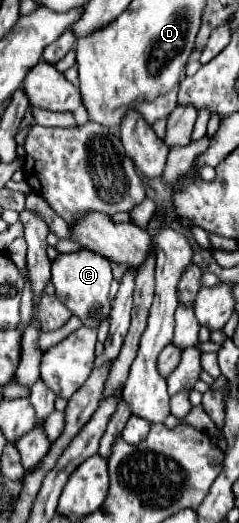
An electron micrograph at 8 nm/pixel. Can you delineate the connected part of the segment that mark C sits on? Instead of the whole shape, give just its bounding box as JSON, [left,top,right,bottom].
[52,252,112,330]

